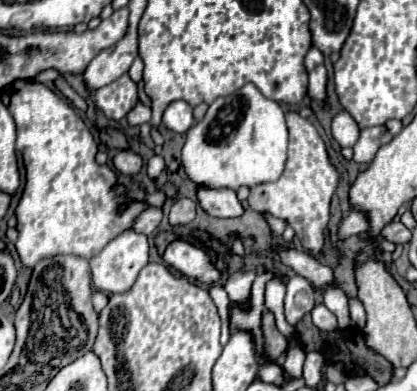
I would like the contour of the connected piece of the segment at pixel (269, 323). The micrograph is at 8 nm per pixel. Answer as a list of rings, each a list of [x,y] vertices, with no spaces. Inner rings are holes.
[[[264,309],[262,313],[262,337],[264,337],[264,357],[270,361],[278,361],[284,349],[288,347],[288,339],[276,329],[274,315]]]

